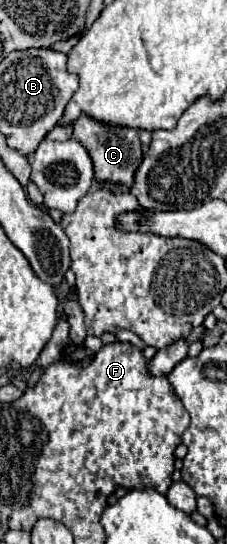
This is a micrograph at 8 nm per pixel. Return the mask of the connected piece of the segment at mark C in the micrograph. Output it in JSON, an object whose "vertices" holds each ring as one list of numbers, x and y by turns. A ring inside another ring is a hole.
{"vertices":[[81,116,73,126,73,138,87,148,87,152,93,160,97,182,113,182,113,184,123,184,123,186,129,186,129,188,133,186,135,170,139,168,139,162,141,162,141,156,143,156,139,130,109,126,109,124,95,122,87,116]]}

